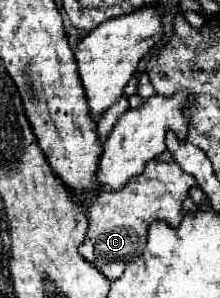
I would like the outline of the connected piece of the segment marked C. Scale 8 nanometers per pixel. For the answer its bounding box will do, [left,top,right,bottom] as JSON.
[80,160,196,282]

